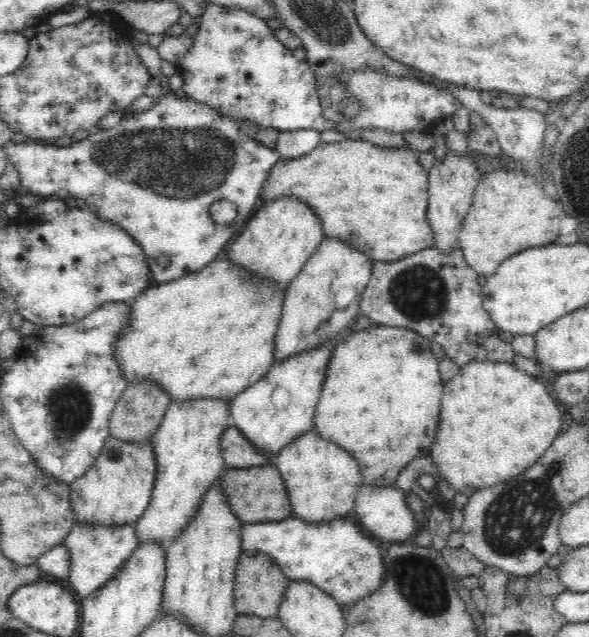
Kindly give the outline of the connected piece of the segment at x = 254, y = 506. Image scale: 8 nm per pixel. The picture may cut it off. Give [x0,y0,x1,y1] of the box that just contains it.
[220,464,291,523]

